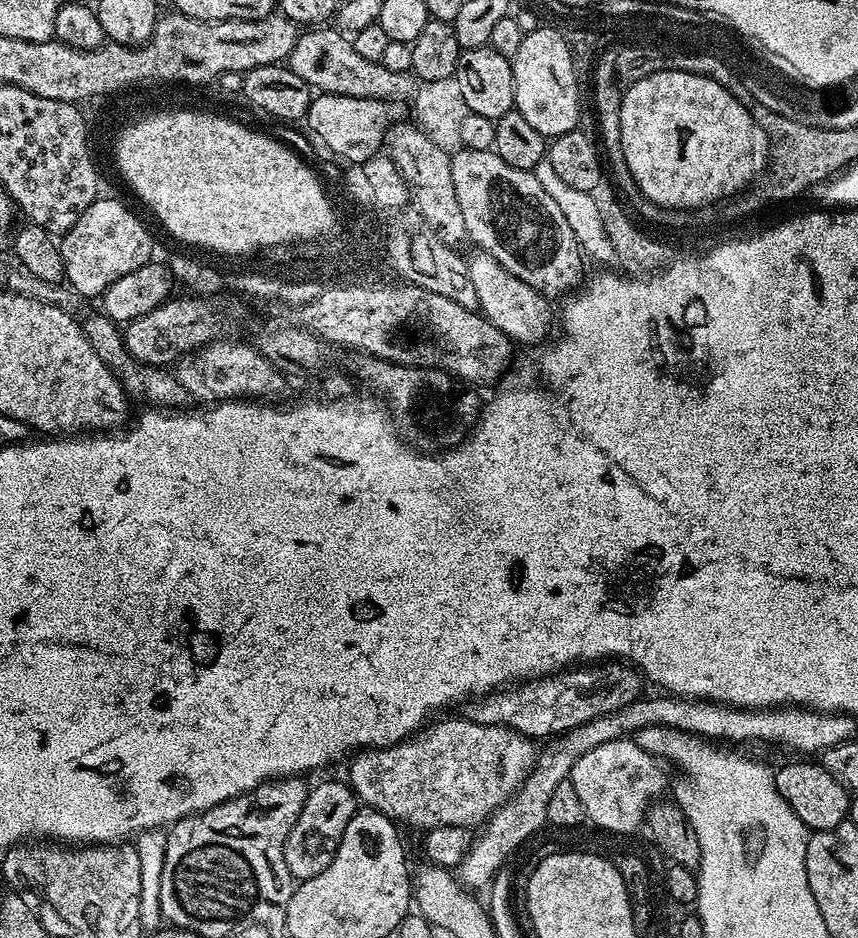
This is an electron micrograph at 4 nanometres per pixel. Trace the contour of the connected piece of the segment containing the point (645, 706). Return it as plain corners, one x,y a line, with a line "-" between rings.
656,694
652,699
647,696
632,701
630,704
596,718
580,728
576,728
567,736
561,737
554,745
551,754
541,753
531,774
524,780
519,789
495,813
483,827
481,836
477,835
463,862
458,865
459,881
468,888
485,888
495,879
498,871
507,865
506,861
532,834
542,826
545,827
546,809
550,804
550,797
554,794
559,782
566,780
573,764
586,752
604,742
614,741
622,737
635,735
636,732
651,725
665,725
668,723
669,695

